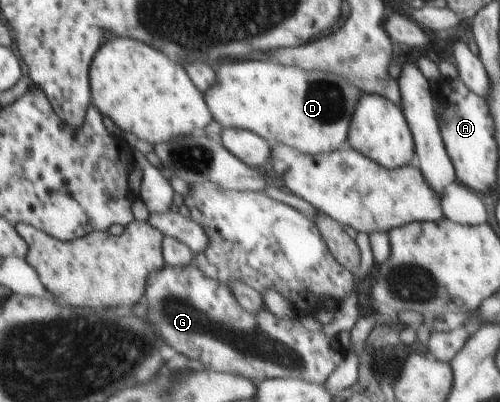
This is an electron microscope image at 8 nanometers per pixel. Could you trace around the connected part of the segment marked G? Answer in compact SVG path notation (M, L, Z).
M195 264L182 268L165 265L162 271L149 274L141 307L145 305L149 307L149 323L157 327L157 335L163 343L169 343L173 351L181 351L181 355L193 359L193 363L201 363L198 365L201 368L245 376L255 384L279 378L302 379L314 384L323 384L345 357L346 349L338 337L325 335L319 327L313 326L301 316L296 322L277 321L266 307L255 316L248 314L237 303L229 287L205 277Z

